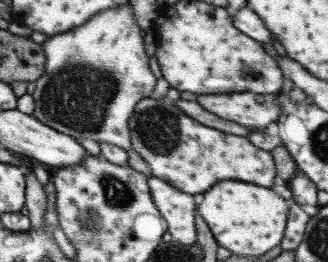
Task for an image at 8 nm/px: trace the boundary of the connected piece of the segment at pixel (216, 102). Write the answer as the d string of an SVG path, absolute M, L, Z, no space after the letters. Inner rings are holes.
M251 92L197 96L197 104L223 120L231 120L241 126L261 130L269 122L275 122L280 113L276 95L255 96Z

